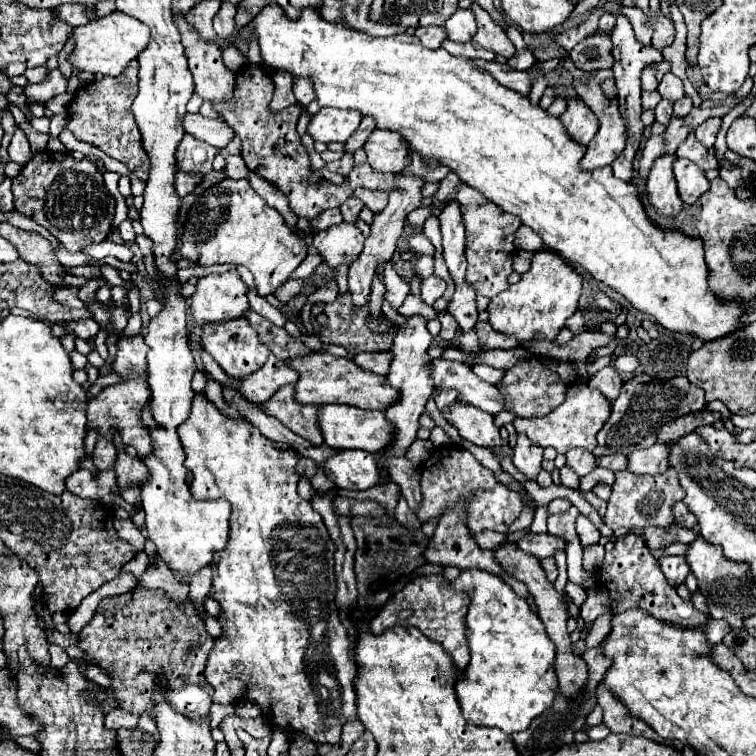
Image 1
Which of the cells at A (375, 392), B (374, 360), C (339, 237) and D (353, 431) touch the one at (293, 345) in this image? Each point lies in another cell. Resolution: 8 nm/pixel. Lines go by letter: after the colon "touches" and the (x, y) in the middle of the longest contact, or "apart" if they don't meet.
A: touches (299, 356)
B: apart
C: apart
D: apart

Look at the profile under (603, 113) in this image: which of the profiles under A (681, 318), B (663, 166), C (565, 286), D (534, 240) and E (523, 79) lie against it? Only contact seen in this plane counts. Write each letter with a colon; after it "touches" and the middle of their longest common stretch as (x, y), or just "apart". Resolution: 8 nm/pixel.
A: touches (588, 169)
B: apart
C: apart
D: apart
E: apart

